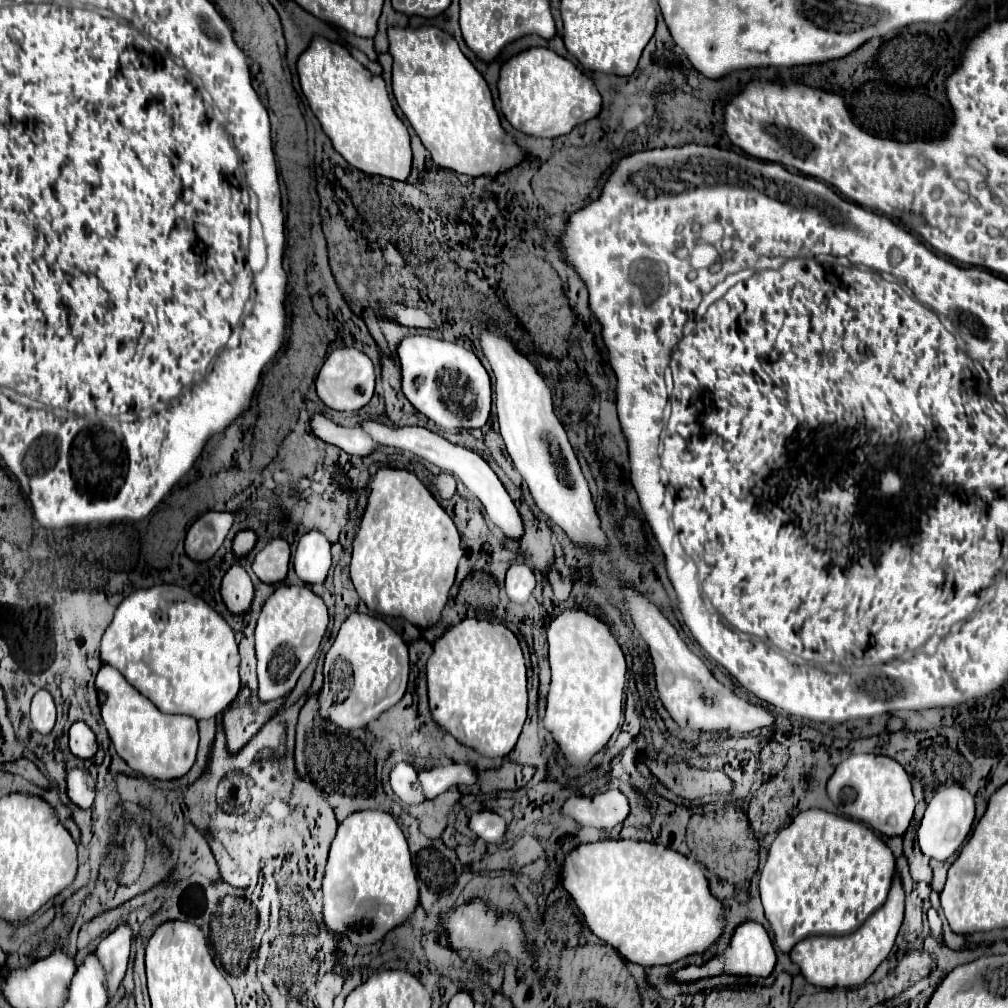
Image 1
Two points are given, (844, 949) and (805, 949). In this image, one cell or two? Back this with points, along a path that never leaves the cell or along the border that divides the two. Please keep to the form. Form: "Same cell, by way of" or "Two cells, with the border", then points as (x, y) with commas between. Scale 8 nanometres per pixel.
Same cell, by way of (838, 944), (815, 962)

